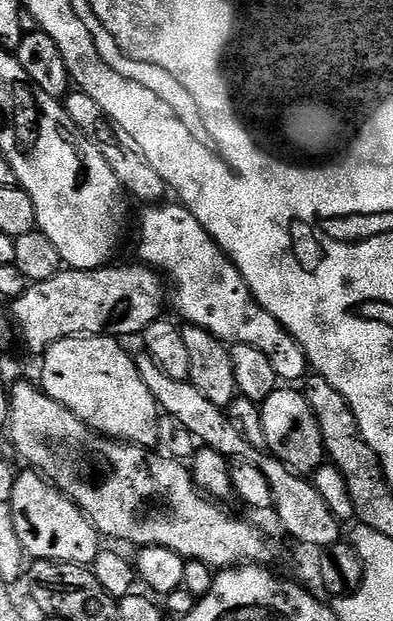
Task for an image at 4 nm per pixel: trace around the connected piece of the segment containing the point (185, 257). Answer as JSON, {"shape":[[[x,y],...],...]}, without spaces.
{"shape":[[[154,204],[143,209],[146,211],[138,226],[138,254],[145,265],[159,274],[168,278],[170,274],[174,281],[172,302],[174,298],[174,306],[183,318],[181,321],[204,328],[227,344],[248,344],[248,348],[257,348],[268,356],[279,383],[301,383],[307,377],[308,363],[297,340],[278,323],[276,316],[269,314],[255,300],[250,285],[214,242],[214,237],[203,228],[200,220],[196,220],[196,216],[192,216],[192,212],[181,204],[166,205]]]}

